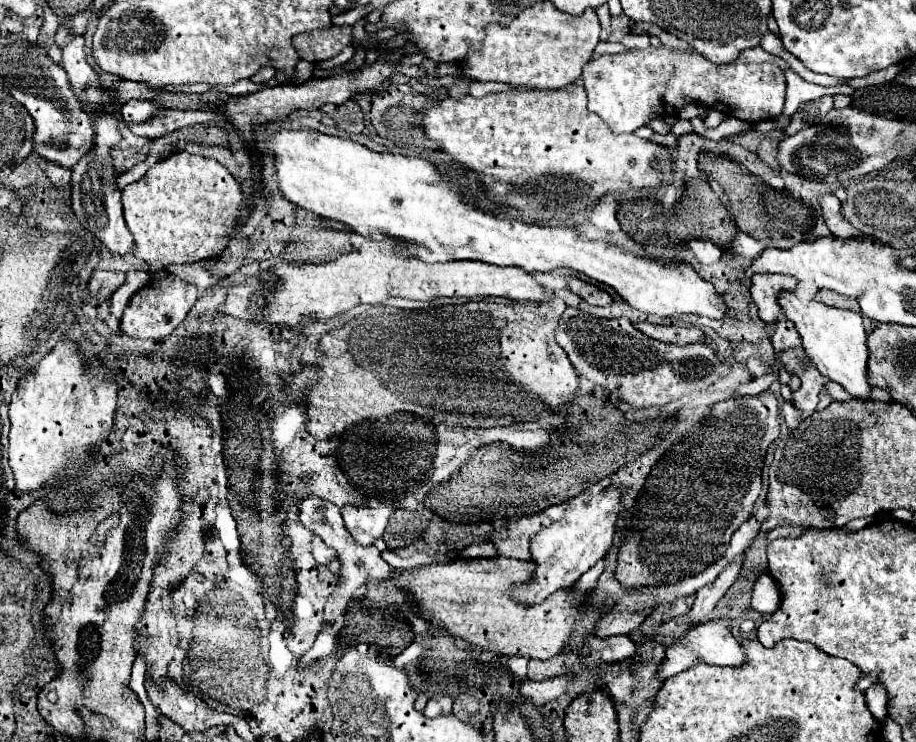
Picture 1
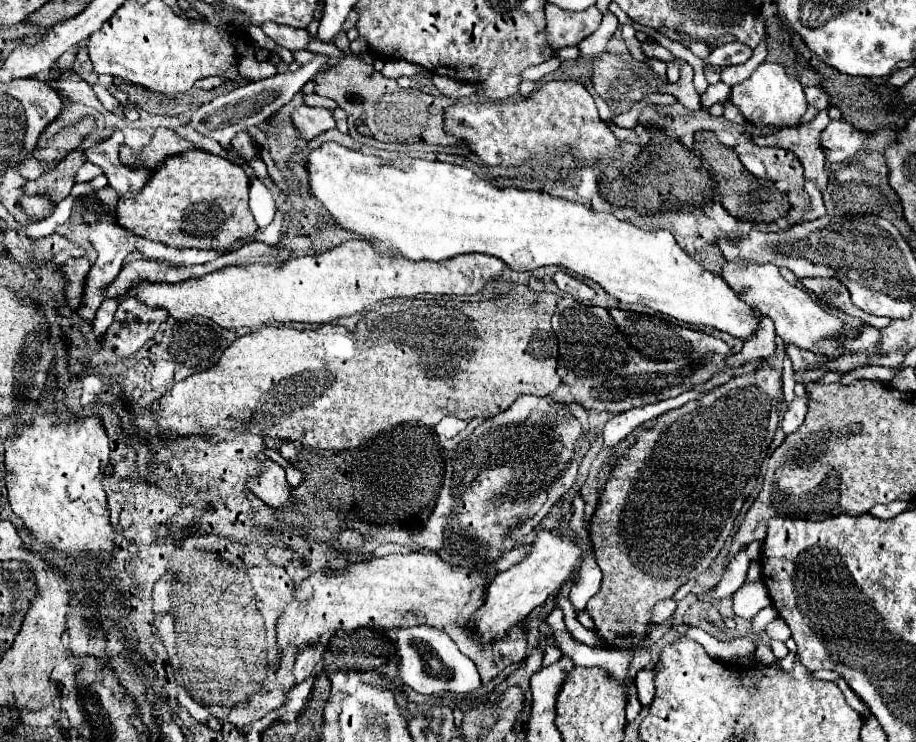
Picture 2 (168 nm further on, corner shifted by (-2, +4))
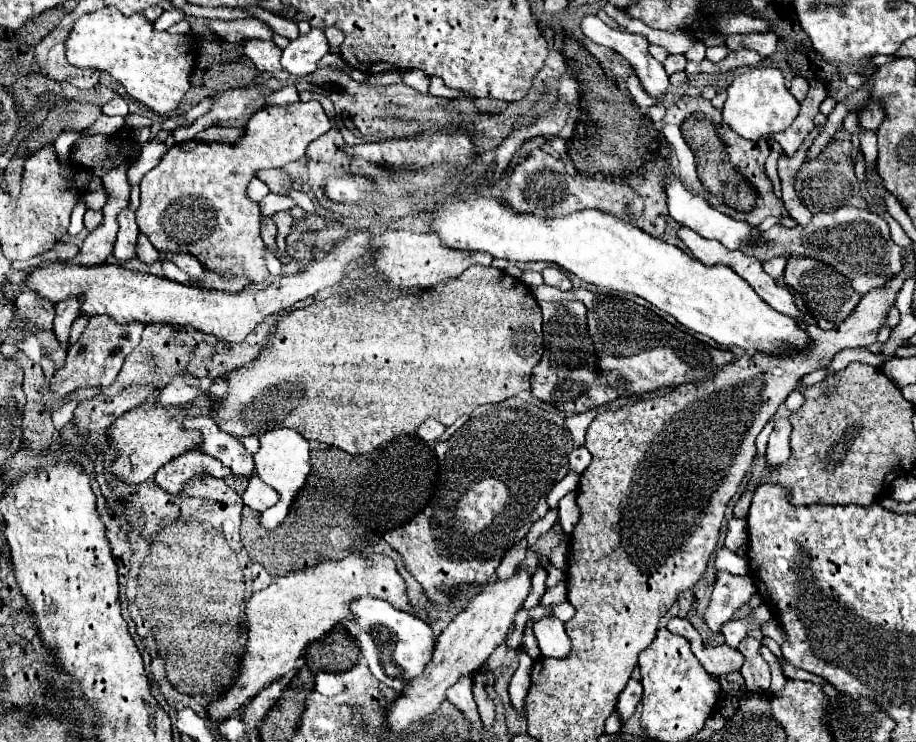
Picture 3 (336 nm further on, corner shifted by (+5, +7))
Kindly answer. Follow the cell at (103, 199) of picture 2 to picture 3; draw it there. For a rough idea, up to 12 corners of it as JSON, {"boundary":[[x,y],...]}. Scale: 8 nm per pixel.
{"boundary":[[86,210],[84,226],[88,230],[100,226],[102,210]]}

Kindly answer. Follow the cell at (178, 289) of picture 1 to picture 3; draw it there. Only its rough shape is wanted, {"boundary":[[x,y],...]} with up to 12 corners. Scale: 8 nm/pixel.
{"boundary":[[92,316],[52,390],[110,386],[140,344],[142,322]]}

